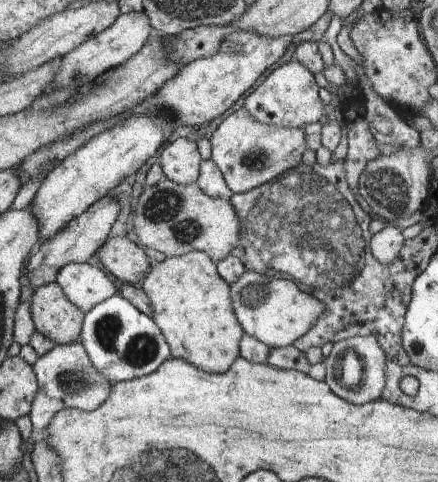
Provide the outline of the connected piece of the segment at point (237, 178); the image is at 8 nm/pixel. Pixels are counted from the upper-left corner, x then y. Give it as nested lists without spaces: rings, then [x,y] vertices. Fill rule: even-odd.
[[[242,108],[222,120],[216,128],[211,137],[211,159],[220,168],[228,188],[233,193],[243,193],[270,183],[280,174],[299,166],[306,143],[302,127],[262,125],[246,108]]]

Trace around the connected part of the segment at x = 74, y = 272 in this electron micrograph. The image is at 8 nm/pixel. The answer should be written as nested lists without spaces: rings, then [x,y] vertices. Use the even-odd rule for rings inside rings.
[[[88,262],[66,264],[55,283],[61,285],[65,296],[85,314],[118,292],[108,274]]]

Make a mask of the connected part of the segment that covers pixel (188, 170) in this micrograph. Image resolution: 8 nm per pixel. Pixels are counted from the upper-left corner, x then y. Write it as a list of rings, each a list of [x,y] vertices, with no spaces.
[[[179,137],[174,142],[167,142],[158,158],[164,169],[164,177],[181,185],[188,185],[198,180],[200,152],[196,142]]]

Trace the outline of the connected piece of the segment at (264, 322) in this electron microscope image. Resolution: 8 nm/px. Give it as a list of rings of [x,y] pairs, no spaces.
[[[248,270],[232,285],[232,300],[237,318],[242,328],[245,328],[246,334],[258,338],[271,349],[293,345],[306,333],[314,332],[314,327],[322,320],[322,316],[326,316],[328,310],[325,302],[312,293],[302,290],[295,281]]]

